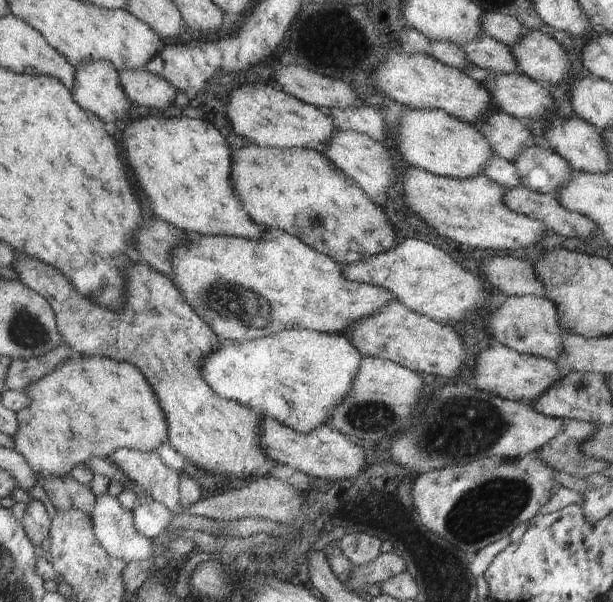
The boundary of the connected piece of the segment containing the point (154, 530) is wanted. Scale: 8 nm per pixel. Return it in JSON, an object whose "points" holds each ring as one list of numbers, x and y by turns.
{"points":[[150,498,142,500,140,506,132,512,133,520,135,520,135,528,143,536,151,539,162,538,167,532,167,526,177,516,167,506,164,506,161,502,153,501]]}

